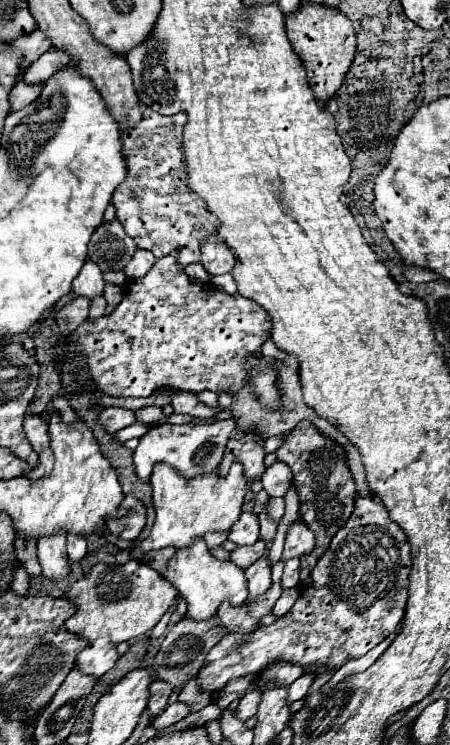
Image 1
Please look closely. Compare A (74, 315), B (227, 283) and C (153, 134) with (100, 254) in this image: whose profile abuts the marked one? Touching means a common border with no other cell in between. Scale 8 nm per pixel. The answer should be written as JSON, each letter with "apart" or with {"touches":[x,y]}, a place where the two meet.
{"A":"apart","B":"apart","C":{"touches":[126,232]}}

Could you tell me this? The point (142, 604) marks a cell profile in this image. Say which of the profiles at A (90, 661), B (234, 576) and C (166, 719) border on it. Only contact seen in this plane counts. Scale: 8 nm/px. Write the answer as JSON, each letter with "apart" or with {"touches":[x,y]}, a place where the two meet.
{"A":{"touches":[101,637]},"B":{"touches":[171,584]},"C":"apart"}

